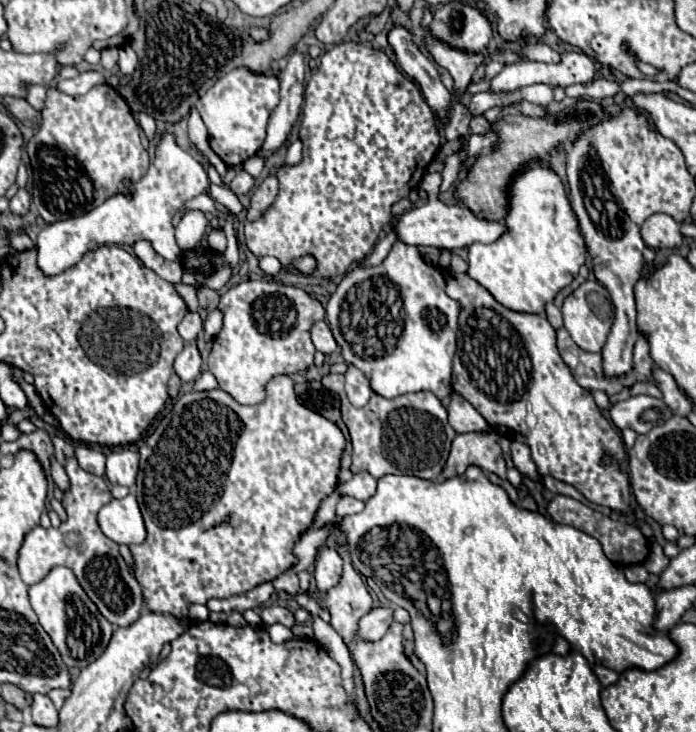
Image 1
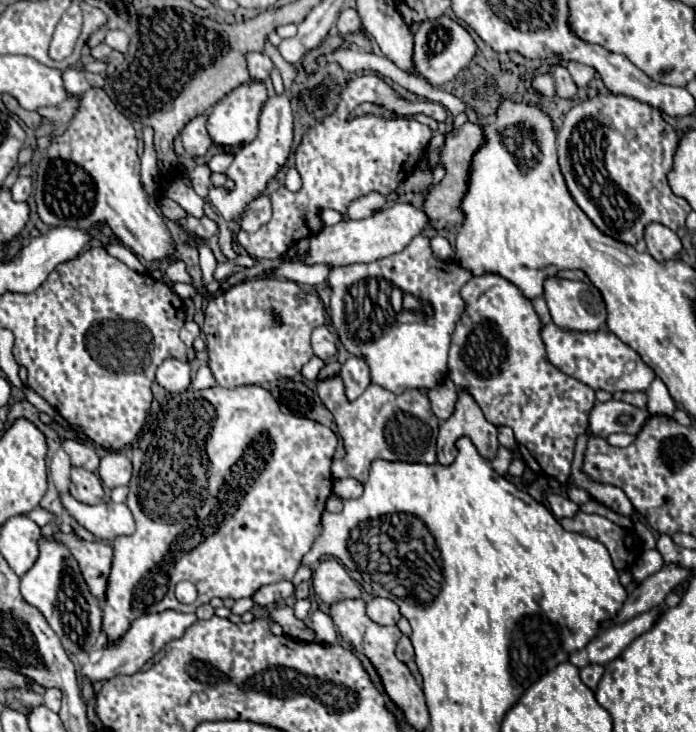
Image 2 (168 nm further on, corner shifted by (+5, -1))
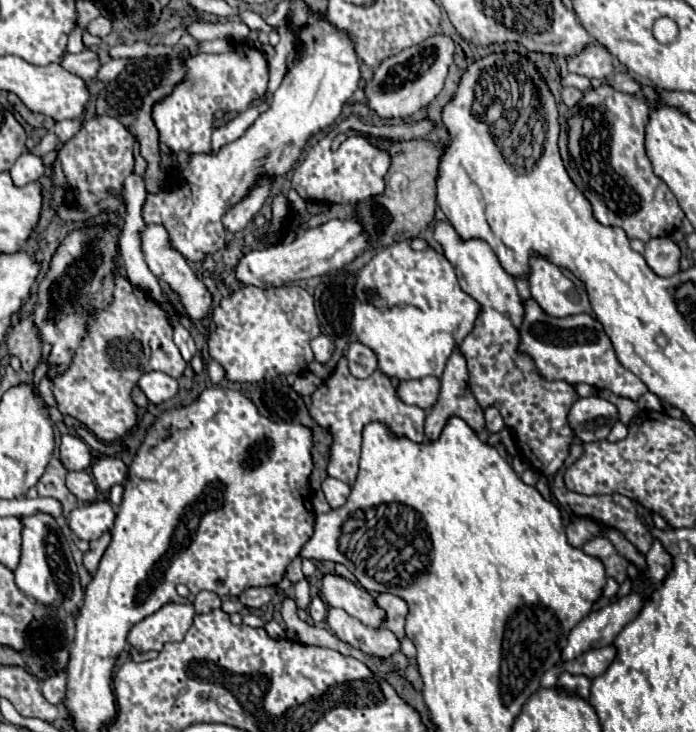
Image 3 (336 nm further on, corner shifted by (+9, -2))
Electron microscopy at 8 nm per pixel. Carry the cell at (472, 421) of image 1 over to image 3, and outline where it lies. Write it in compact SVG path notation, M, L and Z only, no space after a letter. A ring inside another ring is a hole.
M424 377L418 381L400 381L396 387L396 395L408 403L408 405L416 405L424 411L428 411L428 407L432 407L432 403L436 403L436 395L440 393L440 381L436 377Z

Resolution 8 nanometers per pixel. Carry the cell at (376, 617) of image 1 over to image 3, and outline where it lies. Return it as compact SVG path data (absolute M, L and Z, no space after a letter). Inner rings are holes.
M380 593L376 595L376 605L382 607L388 615L388 623L386 627L398 637L404 639L404 623L406 623L406 615L408 615L408 605L402 597L392 595L392 593Z

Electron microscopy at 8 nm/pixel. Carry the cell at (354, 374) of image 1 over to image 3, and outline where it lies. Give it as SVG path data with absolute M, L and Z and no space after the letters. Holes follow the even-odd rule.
M354 341L348 347L346 357L350 361L352 375L356 375L358 379L366 379L368 375L372 375L372 371L378 369L378 357L376 357L376 353L370 347L366 347L364 343L360 343L360 341Z

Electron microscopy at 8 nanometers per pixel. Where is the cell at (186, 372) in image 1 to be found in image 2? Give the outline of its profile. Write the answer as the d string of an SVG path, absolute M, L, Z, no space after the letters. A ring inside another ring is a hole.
M168 358L156 372L156 382L168 394L180 394L190 386L190 364L180 362L176 358Z

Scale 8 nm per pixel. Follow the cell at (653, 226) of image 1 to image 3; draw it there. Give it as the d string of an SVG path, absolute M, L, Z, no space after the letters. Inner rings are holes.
M668 237L650 239L646 243L644 259L650 265L650 269L660 277L670 277L680 271L680 249Z

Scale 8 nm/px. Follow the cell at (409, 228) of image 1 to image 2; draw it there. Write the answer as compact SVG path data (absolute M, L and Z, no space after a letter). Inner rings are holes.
M396 202L384 208L382 212L376 212L370 218L348 220L348 222L338 222L336 226L326 226L320 234L310 238L310 254L306 258L306 264L324 262L330 266L348 266L356 262L374 262L388 254L402 252L410 244L410 240L422 234L428 226L430 226L430 218L422 208Z

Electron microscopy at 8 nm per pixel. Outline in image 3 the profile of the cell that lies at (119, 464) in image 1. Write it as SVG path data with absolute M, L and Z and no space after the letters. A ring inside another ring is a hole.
M102 457L92 465L92 473L100 491L110 491L114 485L122 485L126 481L128 467L118 457Z

